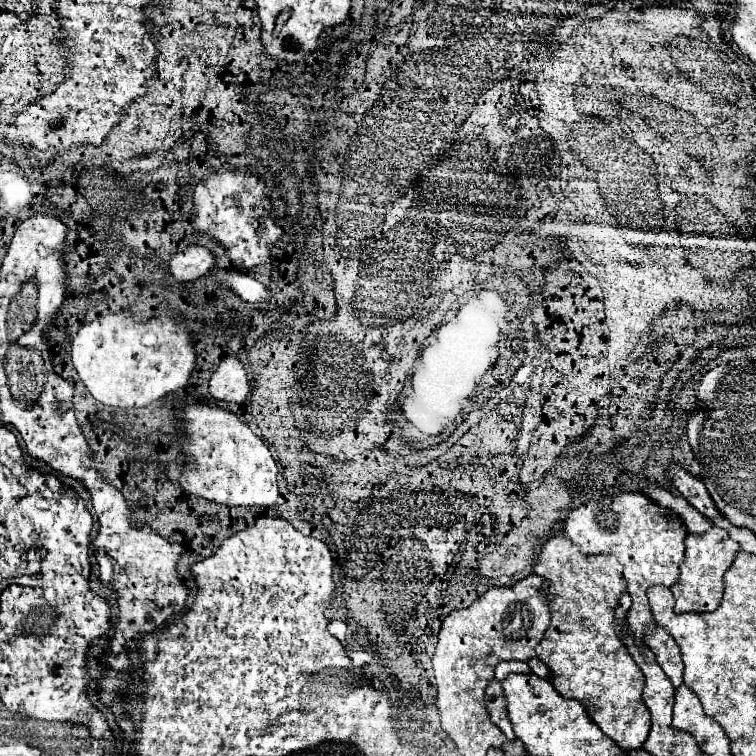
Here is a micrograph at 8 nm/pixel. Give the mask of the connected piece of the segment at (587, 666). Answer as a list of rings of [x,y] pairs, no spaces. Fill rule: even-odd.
[[[553,533],[543,543],[537,563],[533,565],[533,573],[543,577],[541,587],[551,613],[551,623],[545,631],[545,637],[537,645],[537,657],[549,667],[551,685],[561,697],[573,697],[583,703],[589,717],[623,751],[641,749],[651,727],[649,709],[641,699],[645,677],[613,629],[613,615],[619,605],[619,595],[627,589],[621,563],[613,555],[583,555],[569,537],[563,533]]]

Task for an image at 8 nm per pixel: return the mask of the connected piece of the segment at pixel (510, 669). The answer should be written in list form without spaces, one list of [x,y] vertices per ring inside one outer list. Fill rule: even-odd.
[[[503,661],[495,667],[495,679],[503,681],[509,673],[529,673],[529,667],[525,661]]]

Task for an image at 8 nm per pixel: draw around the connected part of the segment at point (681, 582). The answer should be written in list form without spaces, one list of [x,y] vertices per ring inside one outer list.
[[[711,527],[703,535],[687,535],[685,539],[685,559],[681,563],[681,575],[675,585],[671,585],[671,593],[679,601],[679,611],[689,609],[691,599],[691,611],[715,611],[723,599],[723,575],[731,567],[731,563],[737,557],[739,543],[731,541],[729,533],[721,527]]]

